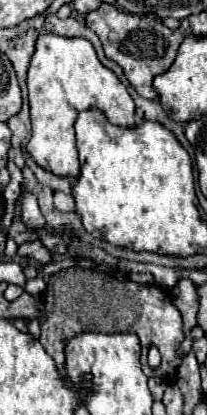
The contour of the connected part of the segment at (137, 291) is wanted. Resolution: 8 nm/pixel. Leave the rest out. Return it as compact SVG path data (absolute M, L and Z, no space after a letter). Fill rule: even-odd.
M75 266L61 270L47 280L45 310L47 320L41 324L39 342L49 352L49 356L53 356L59 370L65 370L65 340L69 340L69 336L77 336L77 332L133 332L141 340L140 362L144 374L148 378L158 376L167 382L171 382L177 376L177 368L183 360L179 358L179 346L185 340L185 334L181 314L173 306L169 294L163 294L163 288L121 282L113 276ZM153 344L159 348L163 358L161 368L157 370L151 370L146 364L149 346Z

